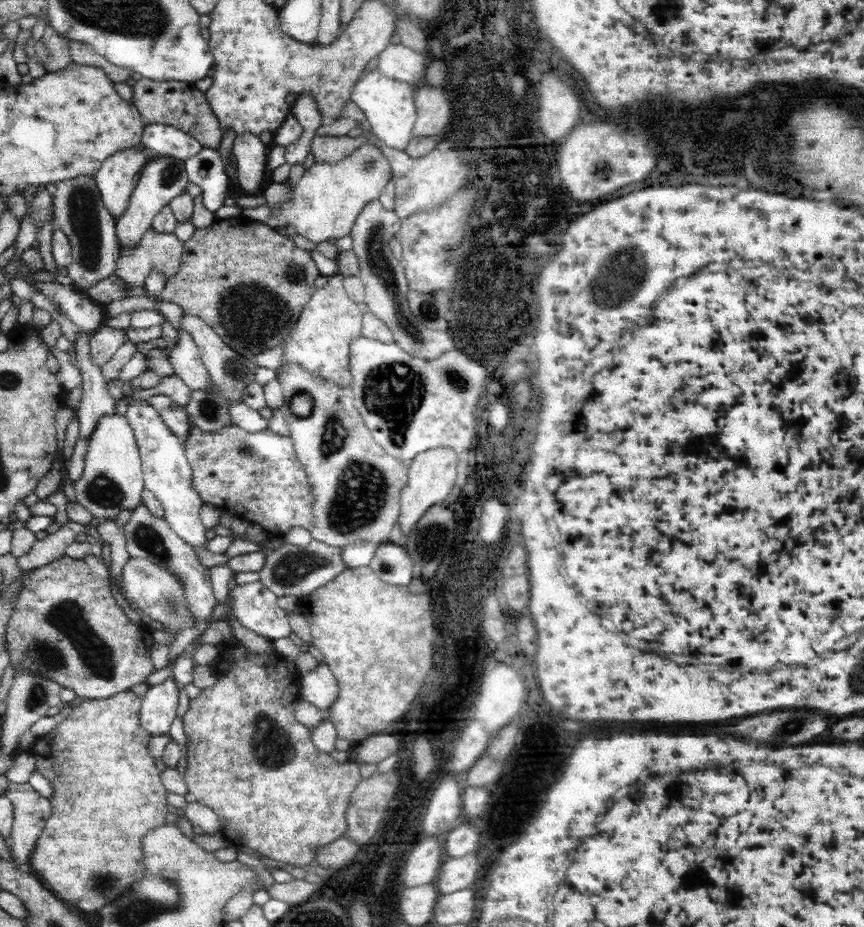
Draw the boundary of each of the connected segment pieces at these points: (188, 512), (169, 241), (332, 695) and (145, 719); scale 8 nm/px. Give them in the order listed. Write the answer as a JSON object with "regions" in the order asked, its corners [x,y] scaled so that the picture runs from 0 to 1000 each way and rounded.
{"regions":[[[[159,427],[149,433],[145,447],[147,457],[156,470],[156,480],[161,485],[166,507],[168,528],[178,532],[189,548],[189,560],[196,569],[225,592],[238,592],[242,583],[236,574],[240,572],[229,552],[234,548],[234,538],[225,528],[222,504],[216,497],[213,480],[197,466],[188,450],[176,440],[171,429]]],[[[174,246],[169,247],[159,261],[157,265],[146,266],[134,272],[134,280],[132,287],[132,296],[150,311],[167,311],[169,306],[169,298],[174,293],[182,293],[186,298],[199,301],[201,296],[206,293],[208,278],[211,276],[212,263],[201,251],[185,251],[185,249]]],[[[372,714],[345,734],[346,749],[369,766],[378,767],[391,754],[391,737],[381,718]]],[[[198,727],[190,736],[169,741],[168,750],[163,751],[160,782],[176,794],[196,790],[199,777],[205,772],[207,751],[204,739]]]]}

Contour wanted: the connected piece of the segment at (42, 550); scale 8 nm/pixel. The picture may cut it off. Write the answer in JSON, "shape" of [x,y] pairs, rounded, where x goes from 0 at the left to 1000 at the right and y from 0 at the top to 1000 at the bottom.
{"shape":[[[79,562],[65,574],[53,577],[53,580],[42,583],[32,599],[20,603],[23,616],[28,618],[44,615],[58,606],[73,602],[76,591],[86,587],[88,578],[94,576],[102,577],[97,565]]]}

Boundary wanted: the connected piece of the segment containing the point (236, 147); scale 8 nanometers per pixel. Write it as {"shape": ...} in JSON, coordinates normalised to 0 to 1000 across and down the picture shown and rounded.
{"shape":[[[292,142],[273,147],[270,155],[270,165],[275,174],[273,196],[284,210],[299,209],[301,198],[306,197],[308,181],[308,156]]]}

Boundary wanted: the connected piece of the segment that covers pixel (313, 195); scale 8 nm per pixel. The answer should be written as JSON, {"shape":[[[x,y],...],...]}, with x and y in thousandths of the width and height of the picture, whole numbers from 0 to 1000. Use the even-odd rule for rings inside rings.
{"shape":[[[425,154],[394,175],[366,174],[352,183],[350,192],[334,203],[332,217],[322,229],[316,229],[311,220],[306,220],[299,224],[278,224],[278,233],[315,247],[338,244],[344,252],[363,263],[391,259],[405,252],[420,225],[440,213],[451,192],[455,192],[455,184],[441,160]]]}

